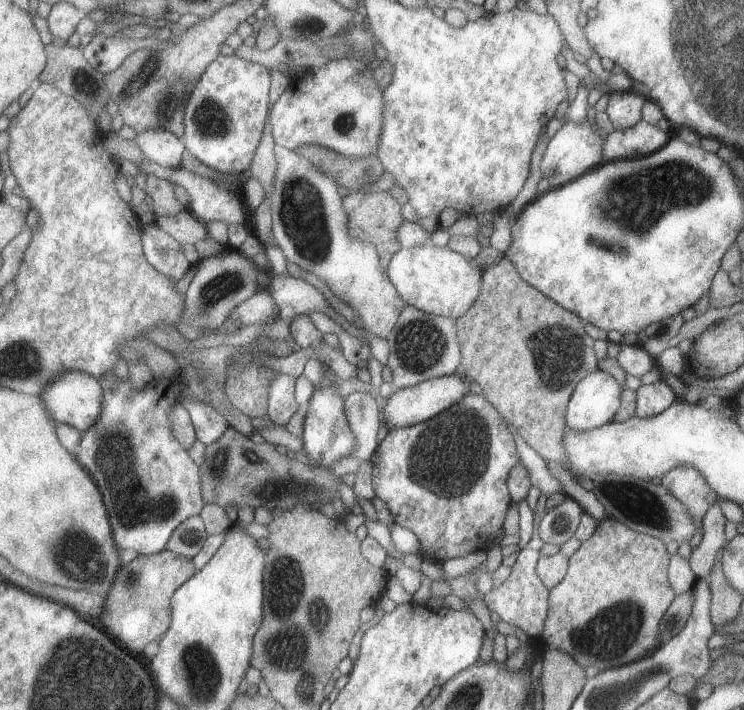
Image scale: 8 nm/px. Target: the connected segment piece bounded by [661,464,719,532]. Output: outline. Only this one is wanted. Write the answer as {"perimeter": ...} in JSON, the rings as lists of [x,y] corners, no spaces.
{"perimeter":[[[678,464],[662,476],[661,484],[688,508],[692,522],[701,532],[706,511],[719,500],[718,494],[710,488],[704,476],[692,466]]]}

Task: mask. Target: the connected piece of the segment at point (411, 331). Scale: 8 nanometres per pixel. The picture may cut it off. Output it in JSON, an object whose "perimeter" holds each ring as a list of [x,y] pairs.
{"perimeter":[[[407,305],[389,340],[392,348],[389,365],[394,370],[395,389],[405,389],[430,379],[450,376],[461,369],[462,352],[457,324],[453,318],[428,314],[416,306]]]}

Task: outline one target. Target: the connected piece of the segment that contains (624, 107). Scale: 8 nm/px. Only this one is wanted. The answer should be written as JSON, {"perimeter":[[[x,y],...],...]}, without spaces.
{"perimeter":[[[630,90],[611,93],[609,98],[609,104],[605,111],[616,131],[624,132],[641,121],[642,108],[647,101],[645,96]]]}

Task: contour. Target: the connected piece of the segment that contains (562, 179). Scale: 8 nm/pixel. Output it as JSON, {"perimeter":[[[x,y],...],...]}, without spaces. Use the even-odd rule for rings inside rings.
{"perimeter":[[[586,118],[586,122],[578,122],[578,124],[567,120],[550,139],[540,162],[540,168],[543,178],[550,182],[553,189],[577,179],[587,170],[596,168],[604,162],[602,157],[604,139],[597,132],[597,124],[592,123],[593,121],[589,118]]]}

